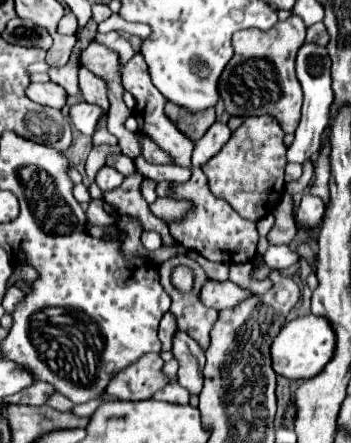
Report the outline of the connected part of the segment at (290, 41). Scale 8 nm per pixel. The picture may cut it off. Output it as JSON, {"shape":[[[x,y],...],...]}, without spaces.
{"shape":[[[290,16],[284,22],[276,22],[270,32],[240,30],[232,36],[234,56],[226,64],[220,76],[220,96],[224,100],[226,112],[232,116],[274,116],[286,134],[294,134],[300,108],[302,108],[302,86],[296,78],[294,62],[298,48],[304,44],[304,22],[298,16]]]}

